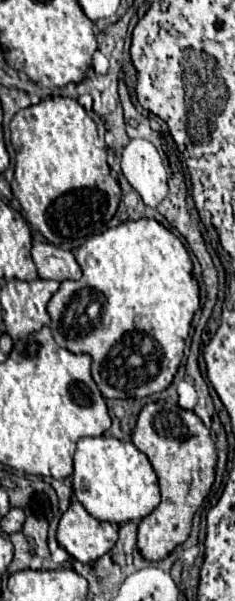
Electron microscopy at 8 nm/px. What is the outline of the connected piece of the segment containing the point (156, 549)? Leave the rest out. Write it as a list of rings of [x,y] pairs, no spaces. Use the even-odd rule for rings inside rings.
[[[146,403],[138,415],[132,443],[148,455],[162,491],[160,505],[138,525],[138,549],[144,559],[160,561],[190,535],[194,511],[204,503],[214,483],[216,445],[200,417],[176,403]]]

